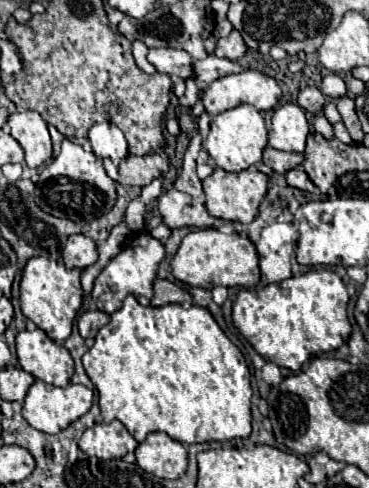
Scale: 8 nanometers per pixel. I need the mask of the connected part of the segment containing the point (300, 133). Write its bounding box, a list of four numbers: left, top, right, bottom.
[268,104,308,152]

